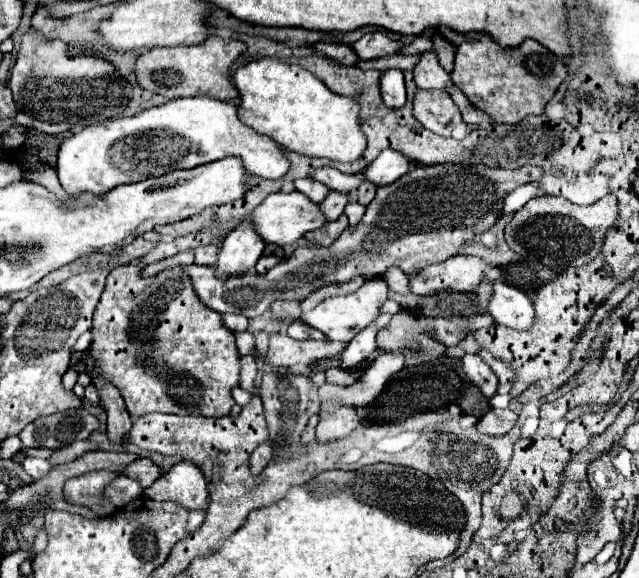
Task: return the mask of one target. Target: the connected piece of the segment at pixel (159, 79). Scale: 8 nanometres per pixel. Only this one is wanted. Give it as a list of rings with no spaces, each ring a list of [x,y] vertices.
[[[208,36],[202,44],[194,44],[194,46],[152,48],[144,52],[136,62],[138,84],[144,90],[164,94],[166,98],[210,94],[212,98],[218,100],[234,100],[238,98],[238,90],[232,82],[230,68],[244,50],[246,50],[244,42],[240,40],[226,42],[220,36]]]

